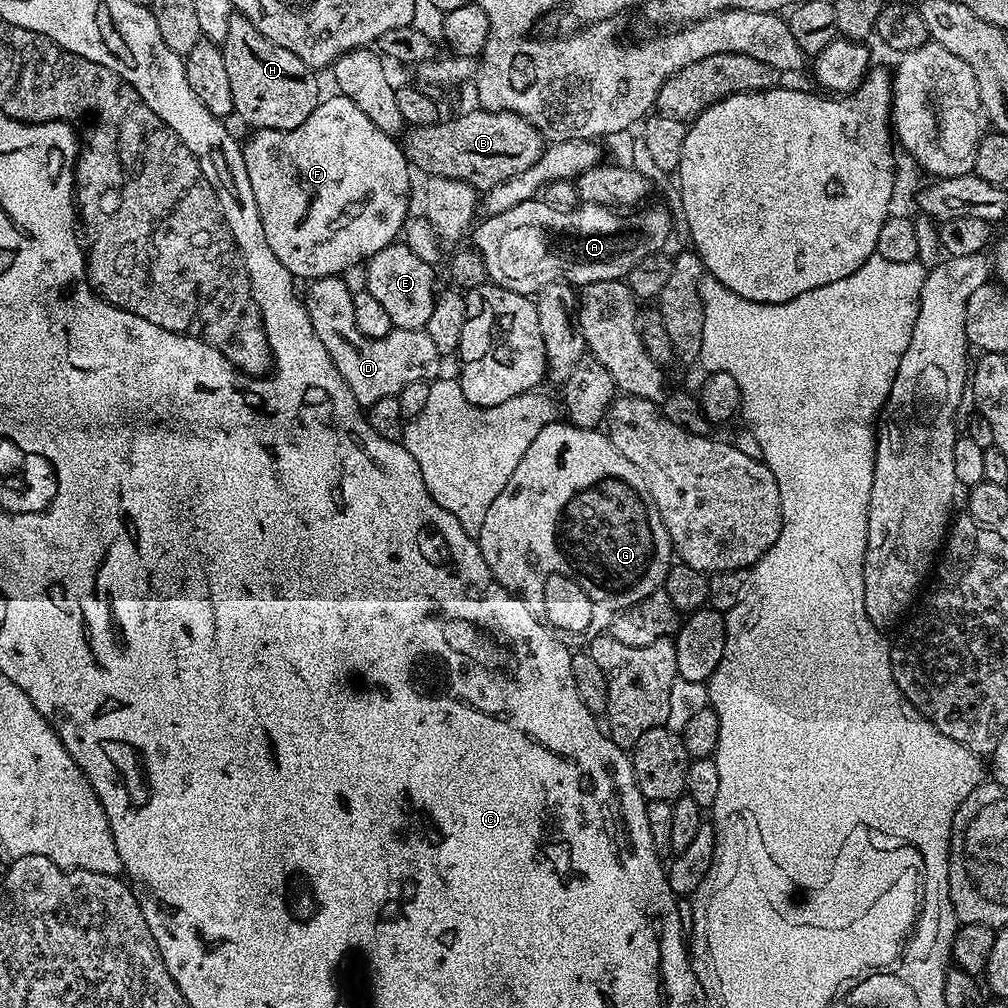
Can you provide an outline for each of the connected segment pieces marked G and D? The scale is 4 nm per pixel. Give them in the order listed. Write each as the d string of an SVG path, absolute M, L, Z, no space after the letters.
M567 422L547 424L538 433L538 438L530 442L530 450L522 454L522 462L518 462L514 474L510 474L510 482L502 486L502 494L498 494L494 502L490 502L490 510L486 510L486 519L482 522L478 543L482 550L482 558L486 558L486 566L490 566L492 577L509 592L524 600L530 614L534 614L538 622L542 622L553 632L563 634L565 637L577 636L581 642L592 640L595 636L605 635L608 631L608 623L619 612L634 606L634 602L642 602L642 598L661 591L667 572L674 563L670 534L666 534L666 526L662 526L662 518L654 506L654 498L650 498L646 478L642 478L638 466L634 466L630 458L620 453L612 439L603 431L595 428L579 428Z
M324 276L307 285L308 293L303 293L304 309L310 314L314 334L326 346L326 354L338 366L338 374L350 386L350 394L362 406L378 402L378 398L399 396L400 391L410 382L429 382L441 375L442 357L438 346L434 346L430 334L425 329L394 330L386 334L384 340L366 338L354 323L354 302L352 292L346 290L346 282L340 276Z

